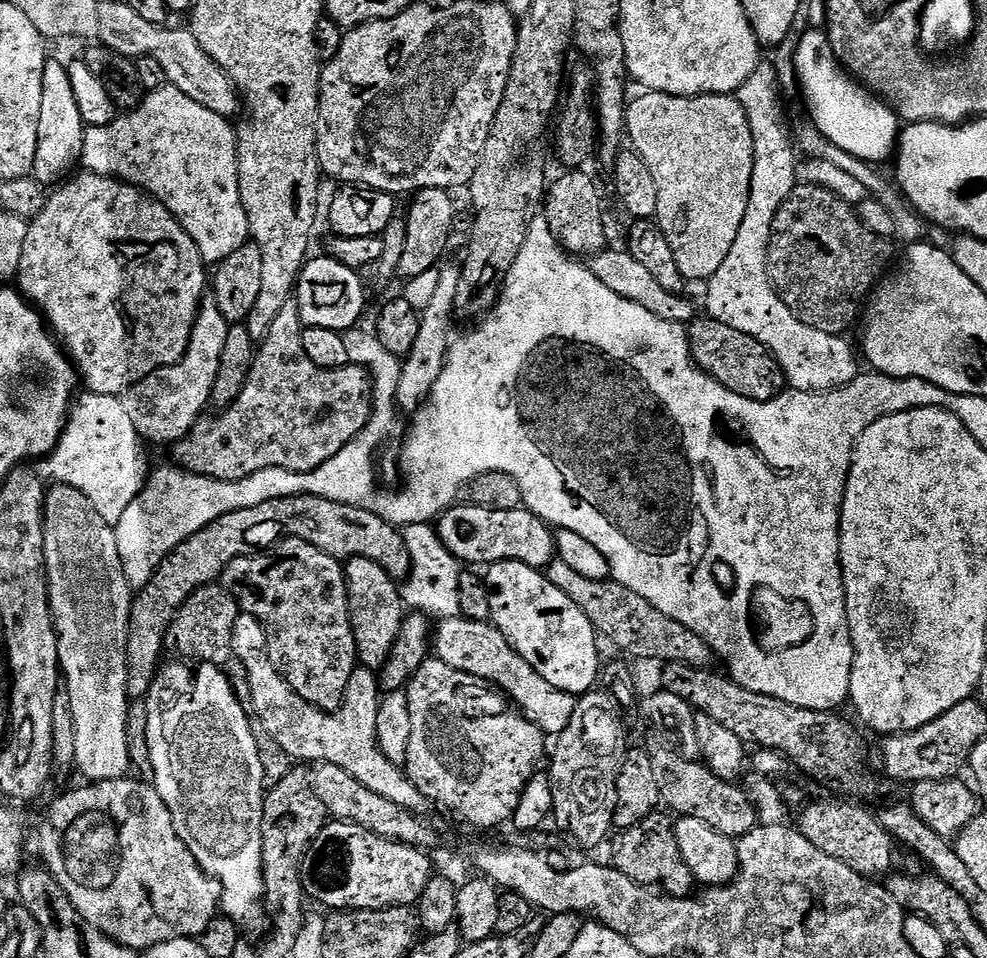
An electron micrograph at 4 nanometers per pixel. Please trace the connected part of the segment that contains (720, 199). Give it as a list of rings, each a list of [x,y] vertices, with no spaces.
[[[645,91],[627,105],[628,131],[627,139],[631,147],[650,166],[650,174],[654,174],[654,186],[658,186],[658,210],[654,217],[662,234],[666,234],[666,242],[670,242],[670,250],[674,250],[674,262],[678,262],[678,270],[685,281],[700,280],[706,282],[726,262],[726,254],[730,254],[730,246],[734,246],[734,238],[738,238],[738,229],[742,226],[742,218],[746,218],[746,206],[750,200],[750,182],[754,174],[754,138],[750,130],[750,122],[746,118],[746,110],[742,110],[739,99],[735,95],[727,96],[671,96],[665,92]]]

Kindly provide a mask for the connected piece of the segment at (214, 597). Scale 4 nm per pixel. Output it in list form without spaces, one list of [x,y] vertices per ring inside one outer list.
[[[223,583],[207,584],[194,590],[194,594],[190,594],[190,598],[186,598],[186,602],[176,611],[176,617],[169,626],[172,636],[176,636],[176,648],[180,648],[180,653],[192,652],[188,658],[192,662],[196,662],[199,656],[208,656],[205,664],[220,668],[232,683],[236,680],[236,668],[240,664],[234,658],[232,635],[234,622],[241,614],[236,599],[224,589]]]

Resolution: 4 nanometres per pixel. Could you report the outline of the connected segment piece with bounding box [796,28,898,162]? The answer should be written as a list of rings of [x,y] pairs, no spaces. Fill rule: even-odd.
[[[812,28],[796,48],[796,72],[812,111],[814,126],[834,146],[854,154],[860,160],[880,162],[892,152],[896,144],[898,117],[879,96],[868,91],[859,80],[846,71],[836,59],[828,41],[827,31]]]

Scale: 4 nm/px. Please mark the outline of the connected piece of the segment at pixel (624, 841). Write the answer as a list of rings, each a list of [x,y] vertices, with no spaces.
[[[647,816],[643,824],[623,829],[612,848],[611,867],[639,884],[659,886],[667,895],[693,895],[694,881],[690,874],[690,866],[682,862],[682,850],[678,850],[676,836],[668,836],[668,832],[664,832],[664,828],[656,828],[656,824],[664,824],[664,820],[652,820]]]

